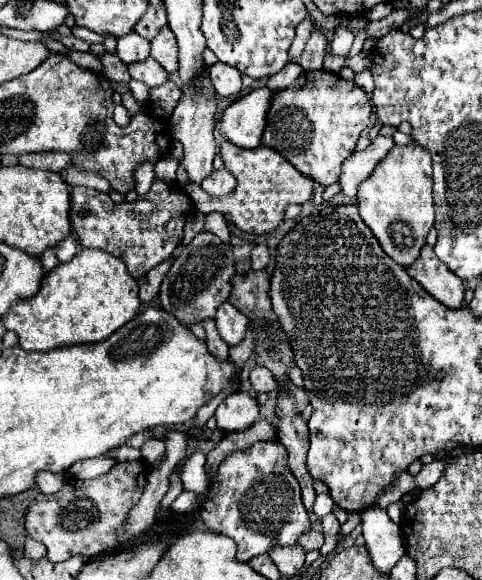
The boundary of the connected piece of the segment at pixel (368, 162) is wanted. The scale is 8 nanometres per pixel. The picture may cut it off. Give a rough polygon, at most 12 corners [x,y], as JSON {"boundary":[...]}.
{"boundary":[[376,137],[342,165],[342,193],[356,197],[360,183],[394,147],[392,137]]}

